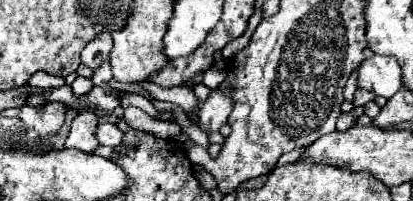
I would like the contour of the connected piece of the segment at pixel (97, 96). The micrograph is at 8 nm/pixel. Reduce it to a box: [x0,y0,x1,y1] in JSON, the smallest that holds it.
[42,85,118,111]

